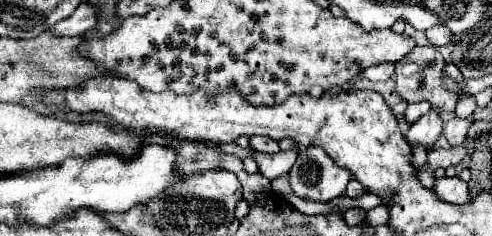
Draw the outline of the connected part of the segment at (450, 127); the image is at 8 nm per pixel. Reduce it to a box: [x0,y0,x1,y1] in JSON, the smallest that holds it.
[444,117,474,145]

